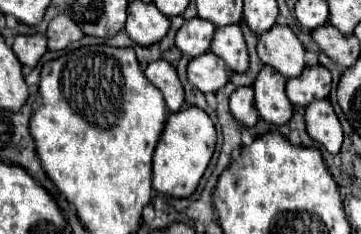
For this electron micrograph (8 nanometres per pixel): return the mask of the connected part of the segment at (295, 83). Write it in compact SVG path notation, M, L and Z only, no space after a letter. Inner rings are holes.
M323 65L305 67L299 77L287 79L287 97L295 107L307 107L315 99L325 99L331 91L331 73Z

